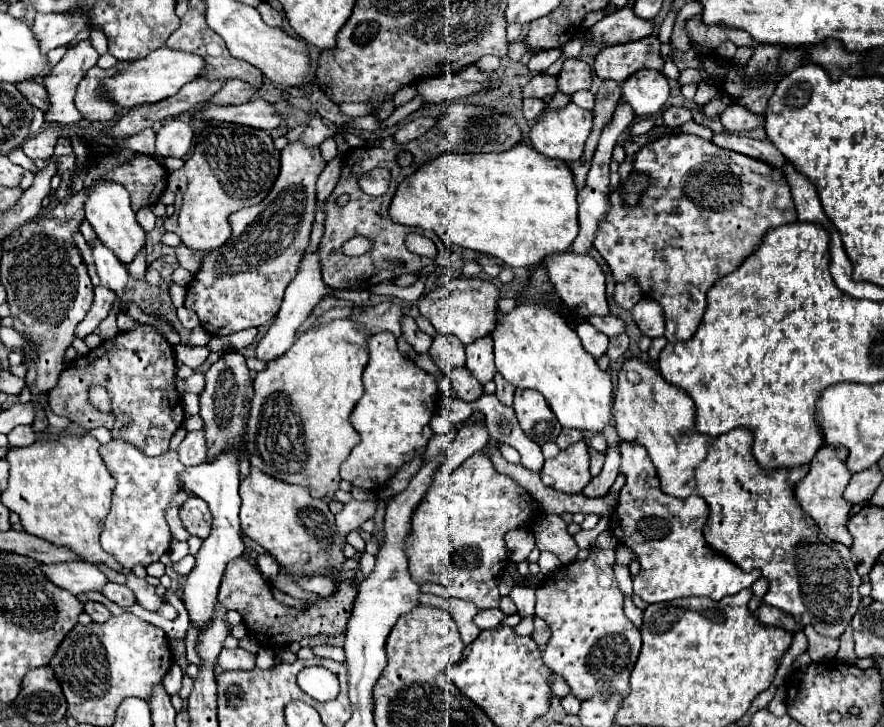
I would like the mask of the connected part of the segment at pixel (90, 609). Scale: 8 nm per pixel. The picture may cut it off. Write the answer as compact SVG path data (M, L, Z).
M87 601L85 603L85 613L89 613L91 619L97 621L97 623L105 623L111 617L111 613L107 611L107 607L101 605L101 603L97 603L97 601Z

